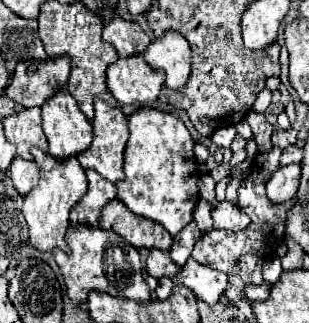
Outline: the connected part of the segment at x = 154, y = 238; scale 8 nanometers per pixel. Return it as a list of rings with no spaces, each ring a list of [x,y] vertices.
[[[113,198],[105,210],[101,210],[101,228],[113,230],[123,236],[135,248],[171,248],[171,234],[159,224],[149,218],[141,218],[133,214],[121,200]]]

